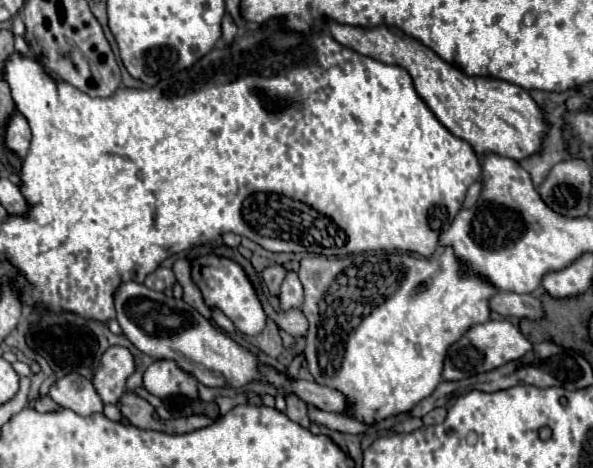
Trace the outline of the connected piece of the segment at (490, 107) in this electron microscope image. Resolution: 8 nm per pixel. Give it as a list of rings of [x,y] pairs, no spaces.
[[[328,20],[326,28],[342,46],[352,48],[378,62],[396,64],[408,70],[420,98],[428,104],[434,116],[454,136],[466,140],[478,154],[492,152],[522,160],[540,150],[542,134],[546,130],[544,112],[536,106],[536,102],[524,88],[490,76],[466,76],[458,66],[448,64],[416,38],[406,36],[402,34],[402,30],[390,28],[386,24],[364,28]]]

